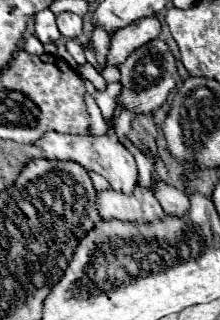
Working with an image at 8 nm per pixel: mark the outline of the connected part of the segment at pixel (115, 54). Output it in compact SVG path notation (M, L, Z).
M142 18L122 30L118 30L108 46L106 66L122 66L126 58L142 44L154 40L160 34L160 22L156 18Z

